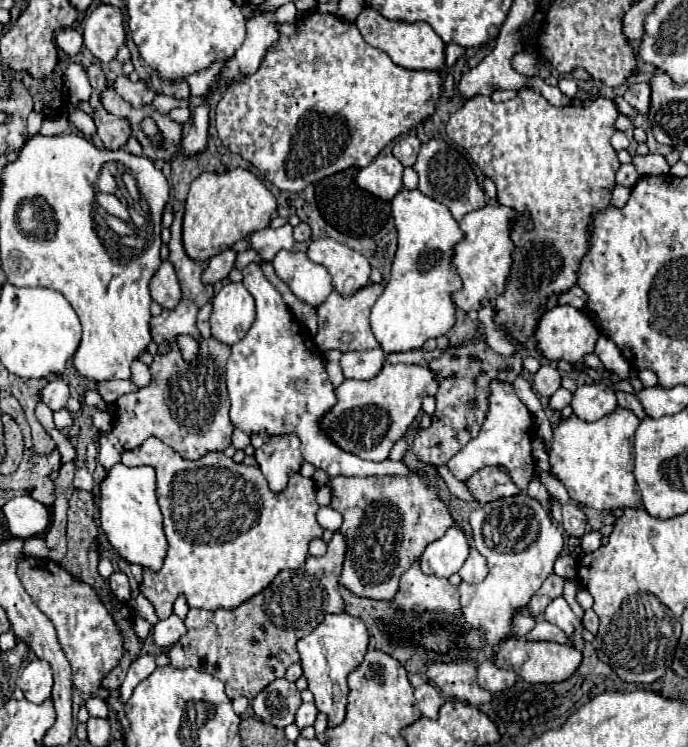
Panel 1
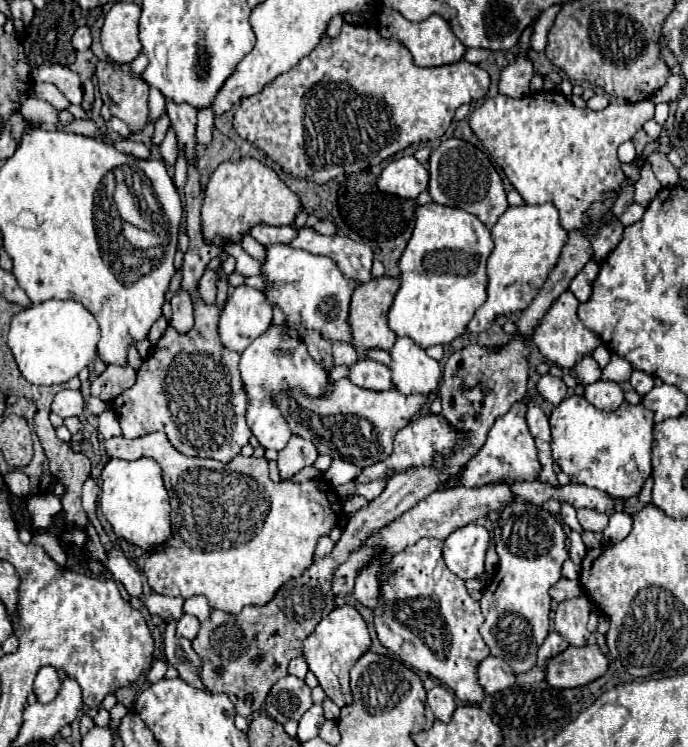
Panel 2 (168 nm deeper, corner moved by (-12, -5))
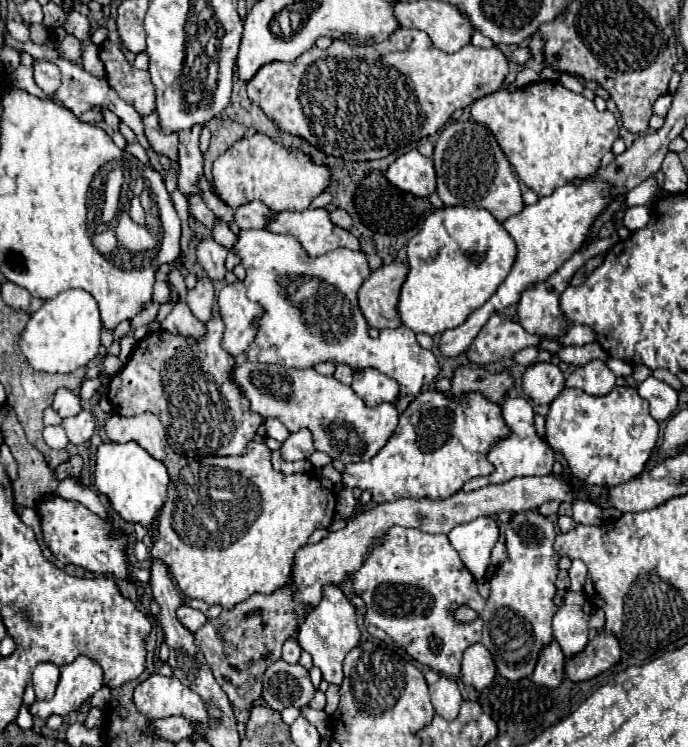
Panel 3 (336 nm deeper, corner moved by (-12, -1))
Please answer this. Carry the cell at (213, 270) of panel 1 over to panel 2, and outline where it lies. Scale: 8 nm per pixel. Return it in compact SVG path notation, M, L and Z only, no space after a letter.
M204 271L200 283L198 283L198 293L202 297L204 303L216 303L216 279L218 273L216 271Z

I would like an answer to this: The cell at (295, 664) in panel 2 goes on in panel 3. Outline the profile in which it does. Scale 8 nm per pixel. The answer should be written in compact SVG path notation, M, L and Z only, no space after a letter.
M288 639L284 643L284 647L282 647L282 659L286 663L298 663L300 661L300 653L302 653L302 649L300 649L296 639Z

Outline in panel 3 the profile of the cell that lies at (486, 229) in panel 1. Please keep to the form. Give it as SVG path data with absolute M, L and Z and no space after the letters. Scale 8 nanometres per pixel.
M594 175L594 177L586 179L582 185L568 183L564 187L558 187L552 195L542 197L534 205L524 205L524 209L520 213L506 219L502 225L514 239L516 251L518 251L512 271L500 283L496 293L480 309L476 309L460 327L448 329L442 333L440 351L446 357L456 357L456 355L464 353L472 345L476 335L480 333L482 325L494 313L504 313L510 305L518 303L520 295L526 289L532 289L532 287L536 287L536 283L542 283L544 279L548 279L566 259L572 257L574 251L580 249L580 245L586 237L586 231L590 229L590 223L602 213L606 203L608 203L608 183L602 183Z

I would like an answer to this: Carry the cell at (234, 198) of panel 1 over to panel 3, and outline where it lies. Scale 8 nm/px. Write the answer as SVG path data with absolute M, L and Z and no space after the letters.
M254 133L236 141L226 153L222 153L212 167L212 189L228 207L236 209L252 199L260 199L272 211L304 211L310 201L318 197L328 181L330 171L322 165L314 165L304 153L288 151L280 145L274 145L266 135Z

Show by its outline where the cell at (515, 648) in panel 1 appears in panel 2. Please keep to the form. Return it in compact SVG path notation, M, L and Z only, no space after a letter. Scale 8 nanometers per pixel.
M598 645L568 647L556 659L548 661L546 681L556 689L580 687L602 677L610 661Z

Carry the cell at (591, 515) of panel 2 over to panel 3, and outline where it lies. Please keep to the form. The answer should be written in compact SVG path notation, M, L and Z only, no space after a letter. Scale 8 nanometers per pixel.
M576 501L574 503L574 515L572 515L578 523L592 523L592 525L600 525L606 521L602 509L590 501Z

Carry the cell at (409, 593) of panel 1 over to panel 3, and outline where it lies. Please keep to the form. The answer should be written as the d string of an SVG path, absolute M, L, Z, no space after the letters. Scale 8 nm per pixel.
M392 527L386 541L374 547L352 577L352 585L366 603L364 623L372 637L404 649L414 661L428 665L436 673L460 677L462 655L472 643L480 641L482 619L462 623L454 613L462 605L480 613L486 599L478 593L472 573L464 567L446 535Z

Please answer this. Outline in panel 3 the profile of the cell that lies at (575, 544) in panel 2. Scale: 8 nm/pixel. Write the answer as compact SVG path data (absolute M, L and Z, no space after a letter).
M574 559L572 567L568 569L568 573L570 573L570 581L572 581L570 589L572 591L580 591L584 587L584 579L586 579L586 573L588 573L586 565L580 559Z

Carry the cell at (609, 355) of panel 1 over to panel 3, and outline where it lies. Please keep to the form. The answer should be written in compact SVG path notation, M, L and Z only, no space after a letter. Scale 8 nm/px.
M610 357L610 359L606 359L606 365L608 365L608 369L610 369L614 375L618 375L618 377L628 377L628 375L632 373L632 365L626 363L626 361L622 361L622 359Z

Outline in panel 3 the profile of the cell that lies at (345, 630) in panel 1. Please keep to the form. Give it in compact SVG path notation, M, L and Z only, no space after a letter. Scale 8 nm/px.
M328 585L324 587L324 597L320 601L318 607L314 607L304 623L298 629L298 643L304 651L308 651L314 659L314 665L322 671L322 679L332 683L332 685L340 685L342 683L342 663L344 657L360 645L360 629L356 623L356 609L354 605L346 599L346 595L336 587L336 585Z

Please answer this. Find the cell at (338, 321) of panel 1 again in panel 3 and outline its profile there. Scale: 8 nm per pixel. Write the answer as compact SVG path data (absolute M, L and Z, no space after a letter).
M390 263L376 269L358 291L358 305L372 329L396 329L402 325L396 303L402 283L408 275L408 265Z

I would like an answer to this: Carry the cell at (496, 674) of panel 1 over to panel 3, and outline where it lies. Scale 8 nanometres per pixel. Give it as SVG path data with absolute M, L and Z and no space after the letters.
M476 643L466 649L462 661L462 681L464 685L474 685L476 689L488 687L496 677L496 665L492 655L482 643Z

